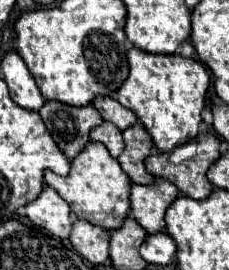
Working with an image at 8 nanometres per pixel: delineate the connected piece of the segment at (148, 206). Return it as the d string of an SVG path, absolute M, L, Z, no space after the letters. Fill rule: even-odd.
M156 178L154 184L150 186L140 186L134 184L132 186L132 210L130 216L148 232L148 234L156 234L156 232L164 232L166 230L166 222L164 222L164 214L168 210L168 206L180 196L178 188L164 180L164 178Z

